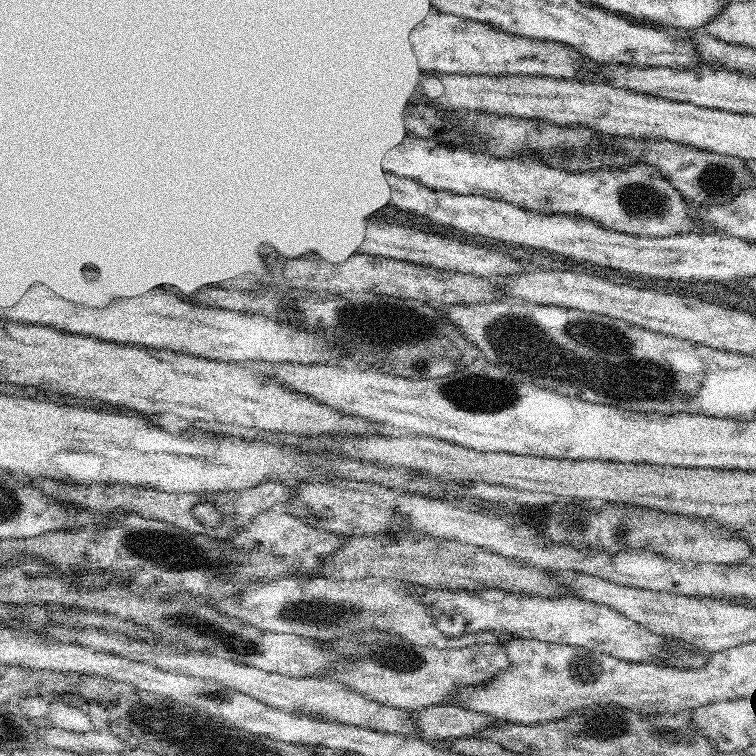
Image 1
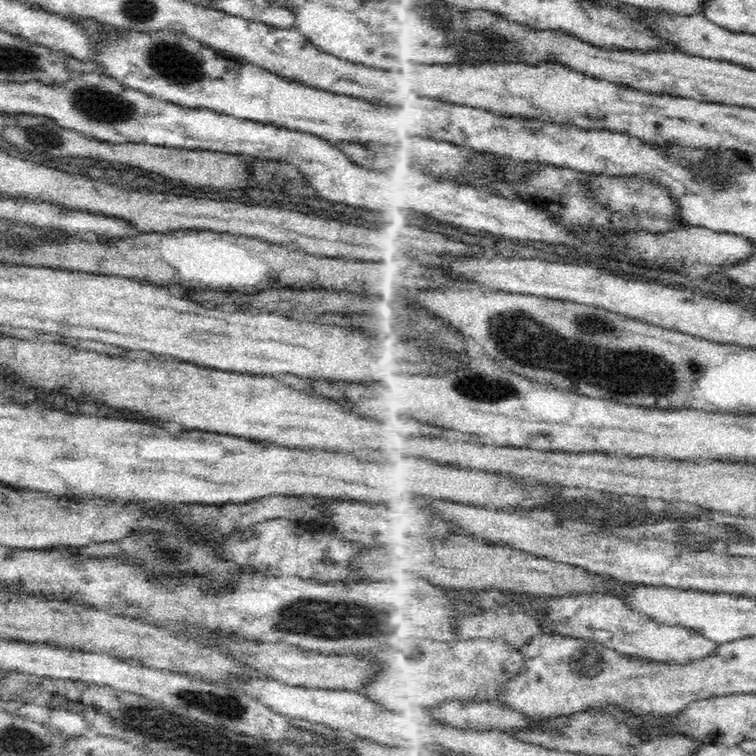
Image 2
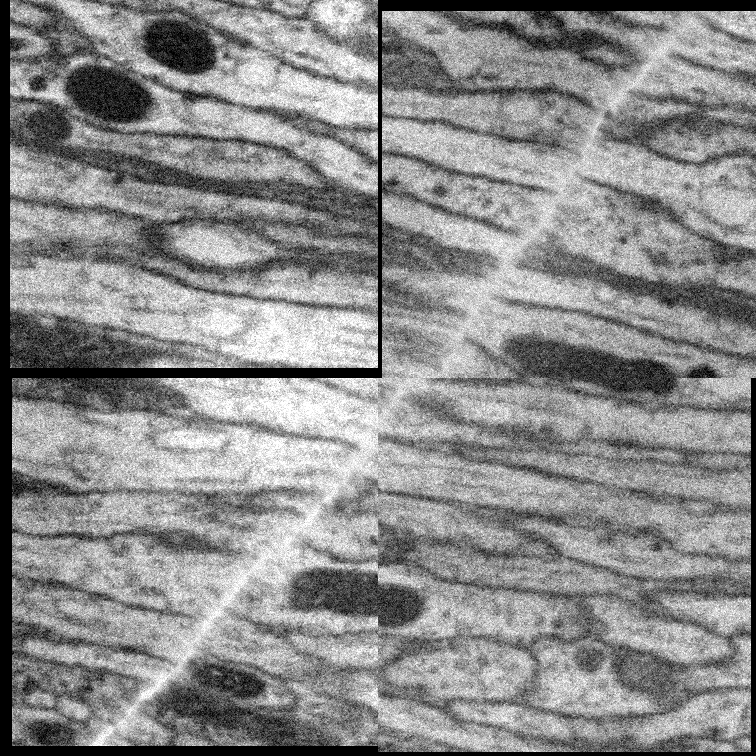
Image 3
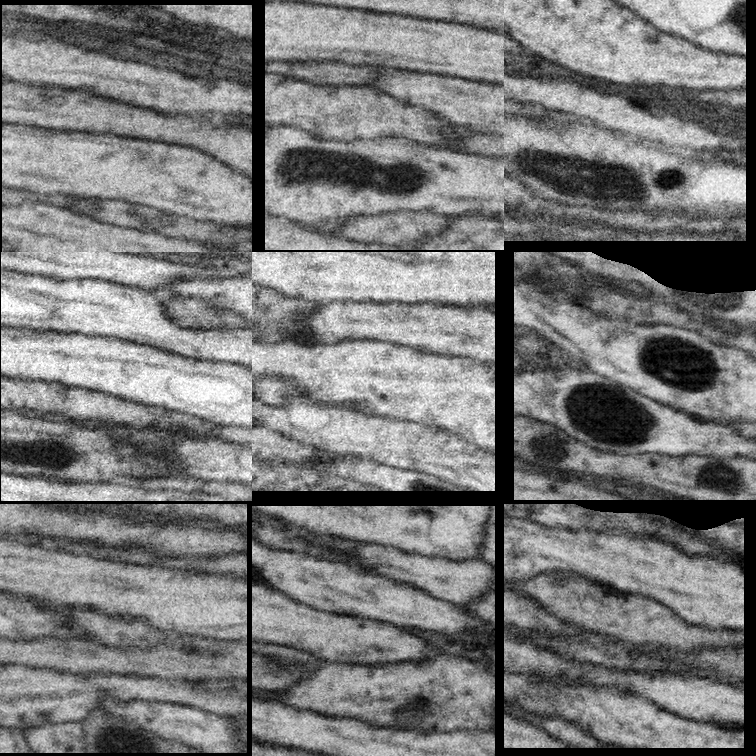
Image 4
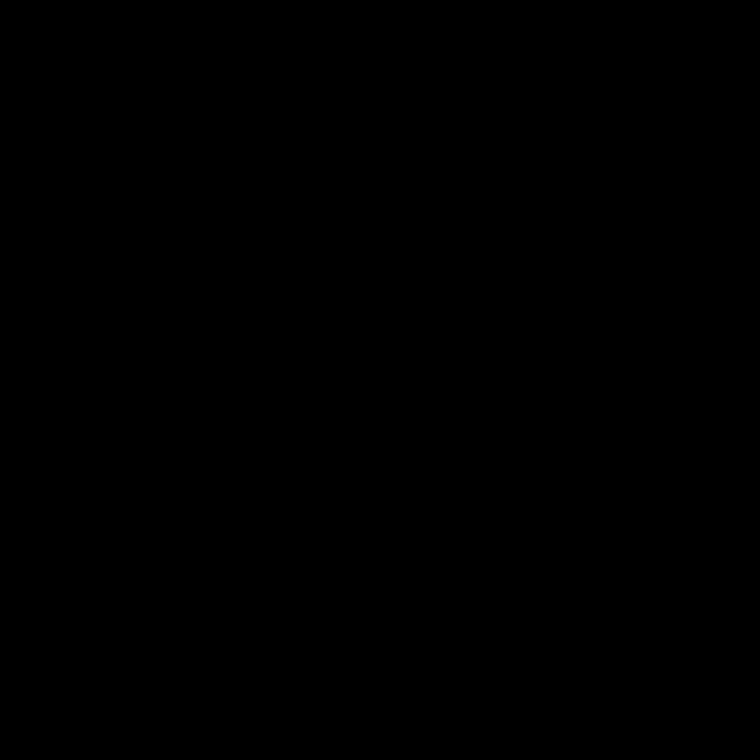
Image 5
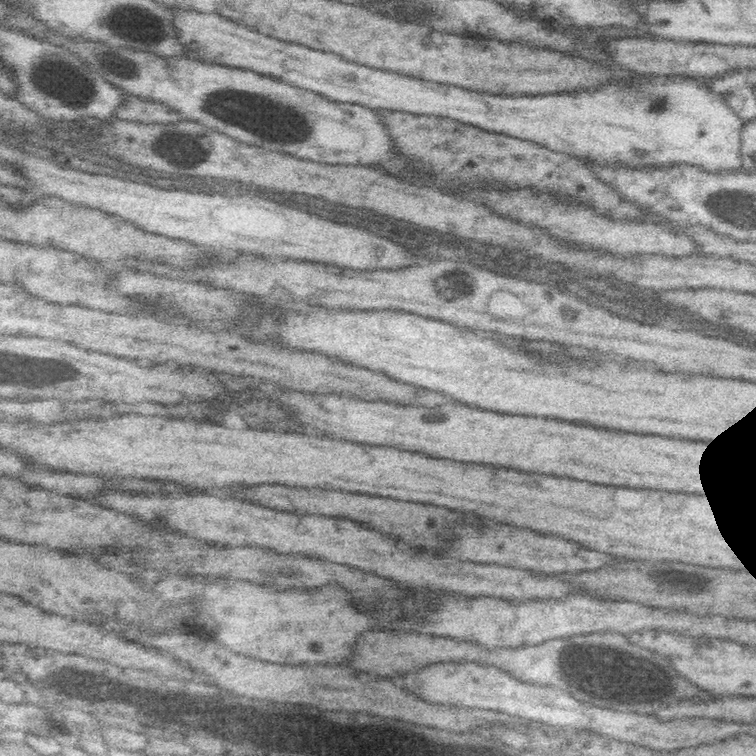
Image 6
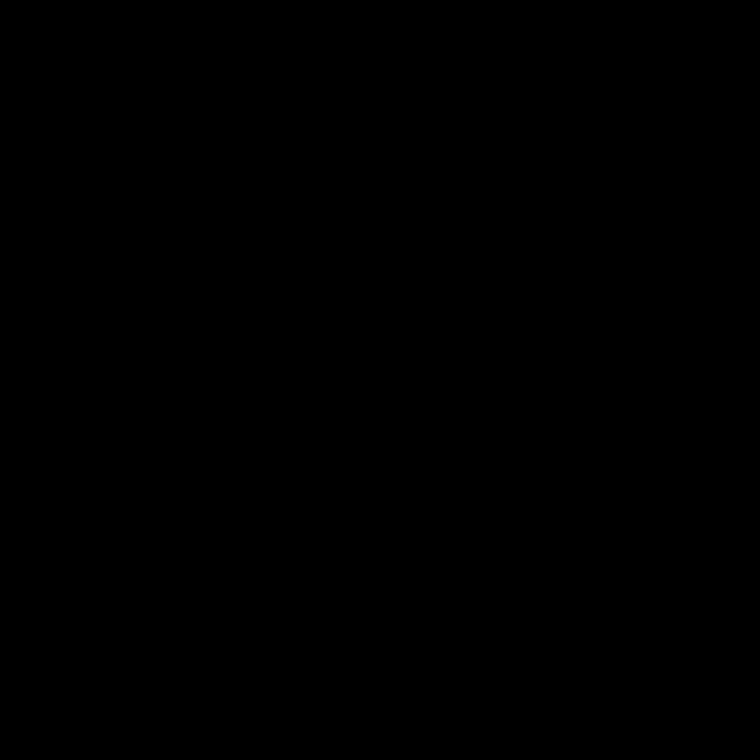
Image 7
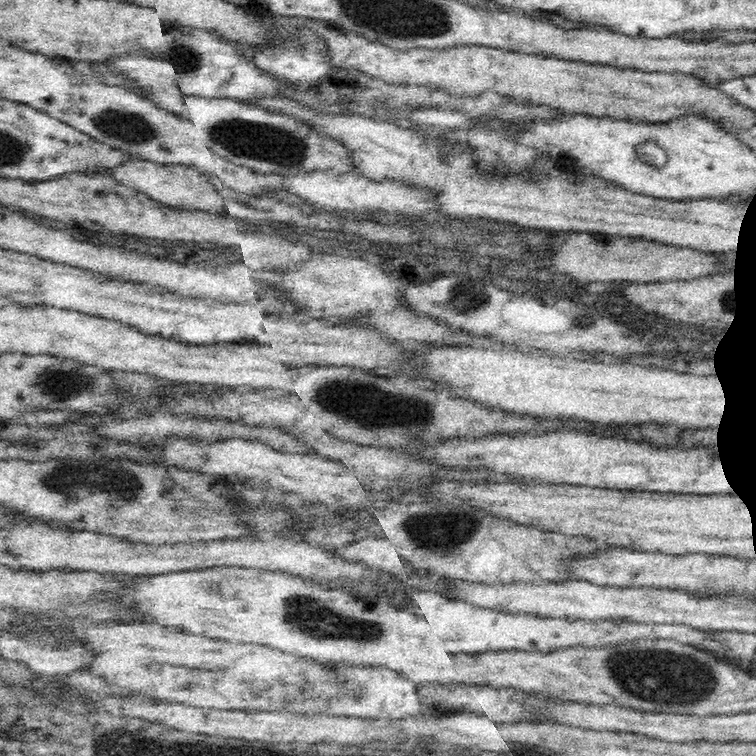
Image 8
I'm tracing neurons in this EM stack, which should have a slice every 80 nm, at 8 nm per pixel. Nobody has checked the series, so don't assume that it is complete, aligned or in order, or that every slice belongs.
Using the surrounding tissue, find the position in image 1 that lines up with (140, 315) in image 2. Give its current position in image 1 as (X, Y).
(140, 308)

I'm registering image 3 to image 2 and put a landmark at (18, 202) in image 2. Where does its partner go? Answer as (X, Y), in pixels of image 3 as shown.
(22, 191)

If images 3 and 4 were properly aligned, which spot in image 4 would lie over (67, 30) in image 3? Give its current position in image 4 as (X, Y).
(565, 351)

